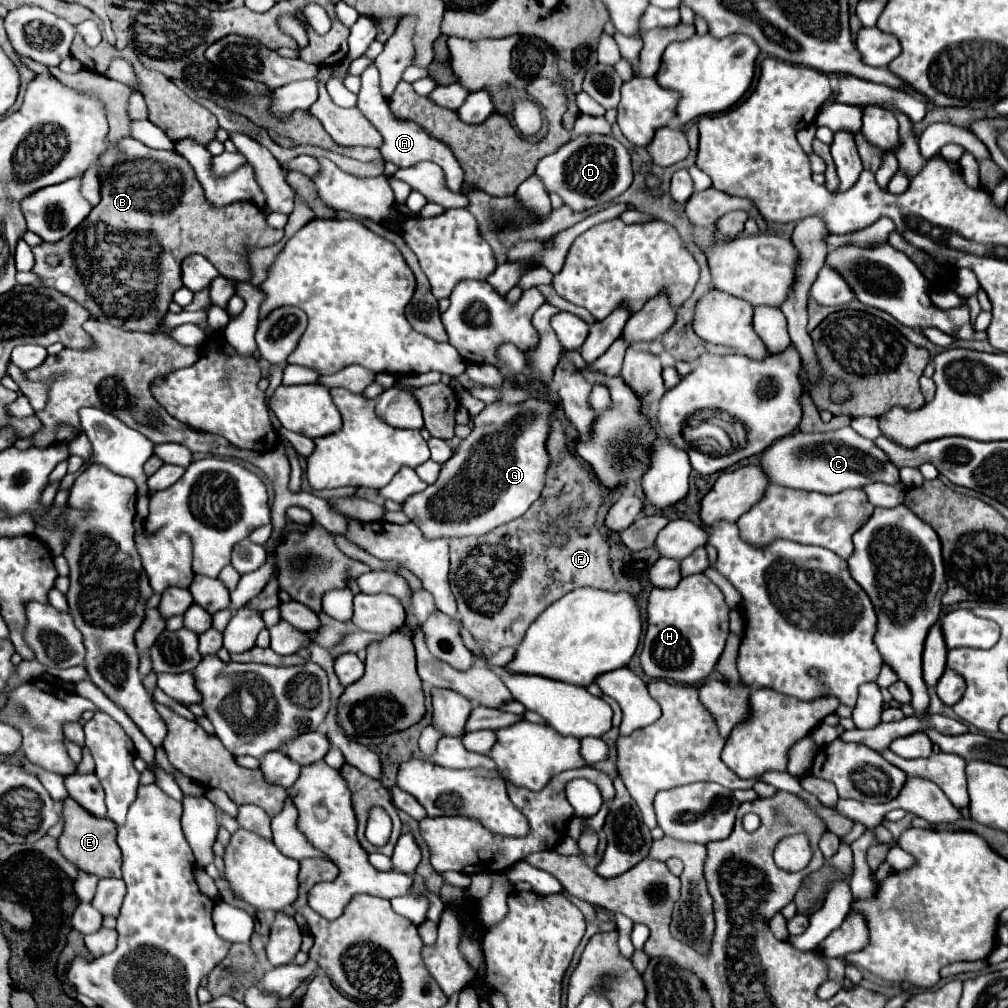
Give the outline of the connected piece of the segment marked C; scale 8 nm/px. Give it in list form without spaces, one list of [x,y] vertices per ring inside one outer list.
[[[850,426],[834,432],[804,434],[794,432],[776,440],[760,458],[762,468],[770,476],[772,484],[814,490],[822,494],[836,494],[848,488],[864,488],[872,482],[898,484],[898,468],[886,458],[886,454],[868,438],[856,434]]]

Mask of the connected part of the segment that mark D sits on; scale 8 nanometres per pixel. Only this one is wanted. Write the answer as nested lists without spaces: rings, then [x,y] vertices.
[[[604,134],[574,136],[570,142],[560,146],[554,154],[544,156],[538,162],[536,174],[542,178],[548,192],[560,194],[564,204],[568,204],[576,212],[610,202],[612,198],[620,196],[628,188],[628,182],[632,182],[630,154],[610,134],[608,136],[604,136]]]

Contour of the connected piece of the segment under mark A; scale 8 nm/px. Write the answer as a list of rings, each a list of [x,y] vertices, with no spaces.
[[[370,66],[364,70],[362,74],[362,88],[360,88],[360,110],[362,114],[372,122],[372,126],[382,134],[384,138],[384,146],[380,148],[382,152],[382,158],[386,162],[392,162],[396,164],[398,168],[408,168],[408,166],[414,166],[422,160],[428,160],[428,162],[434,162],[438,164],[442,170],[444,170],[444,176],[446,176],[446,184],[452,192],[460,192],[460,186],[464,182],[464,170],[460,168],[458,160],[454,160],[454,154],[452,150],[444,144],[444,142],[438,142],[434,136],[426,134],[422,130],[422,126],[418,126],[416,122],[412,120],[404,120],[404,118],[398,118],[390,106],[388,106],[388,100],[382,96],[380,92],[380,74],[378,74],[378,68],[376,66]]]

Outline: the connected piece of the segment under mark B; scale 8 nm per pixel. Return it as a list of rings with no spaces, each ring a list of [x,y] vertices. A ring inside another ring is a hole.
[[[124,138],[116,146],[110,144],[96,164],[100,164],[102,202],[94,206],[88,218],[72,232],[72,244],[64,242],[62,238],[54,244],[42,242],[32,250],[36,258],[32,270],[42,278],[42,284],[62,290],[62,294],[74,298],[78,304],[90,310],[96,320],[110,322],[126,330],[154,330],[168,312],[174,292],[184,286],[180,266],[186,256],[202,254],[214,266],[218,266],[222,276],[236,282],[248,282],[248,248],[272,246],[284,236],[284,230],[268,226],[264,212],[252,202],[234,202],[234,206],[222,206],[222,210],[208,206],[206,196],[198,186],[198,178],[194,178],[194,170],[190,170],[186,158],[174,150],[154,150],[134,138]],[[52,252],[62,256],[58,266],[46,264],[46,256]]]

